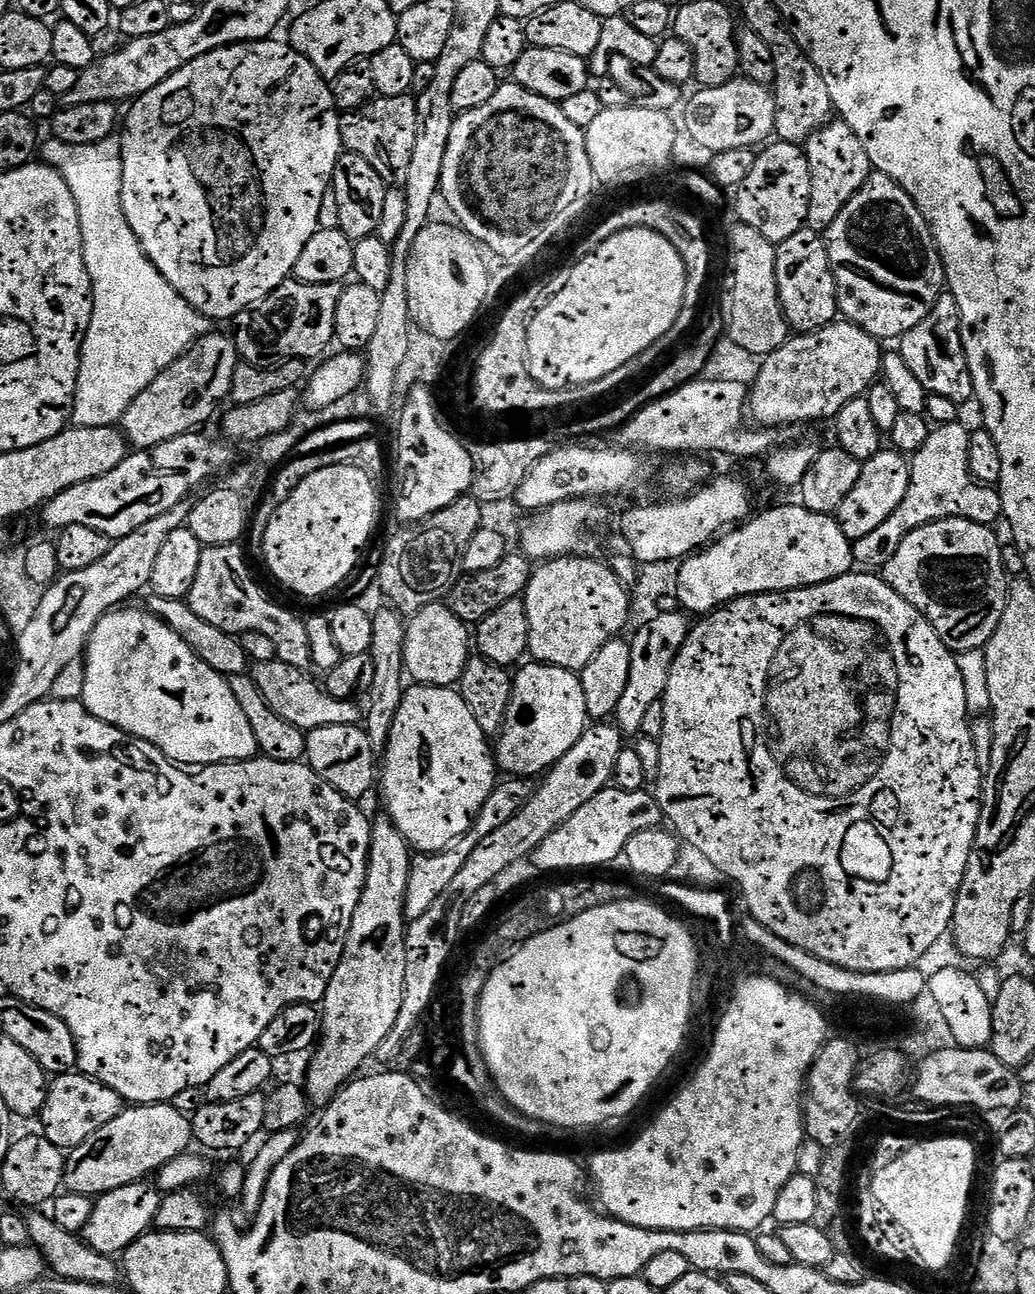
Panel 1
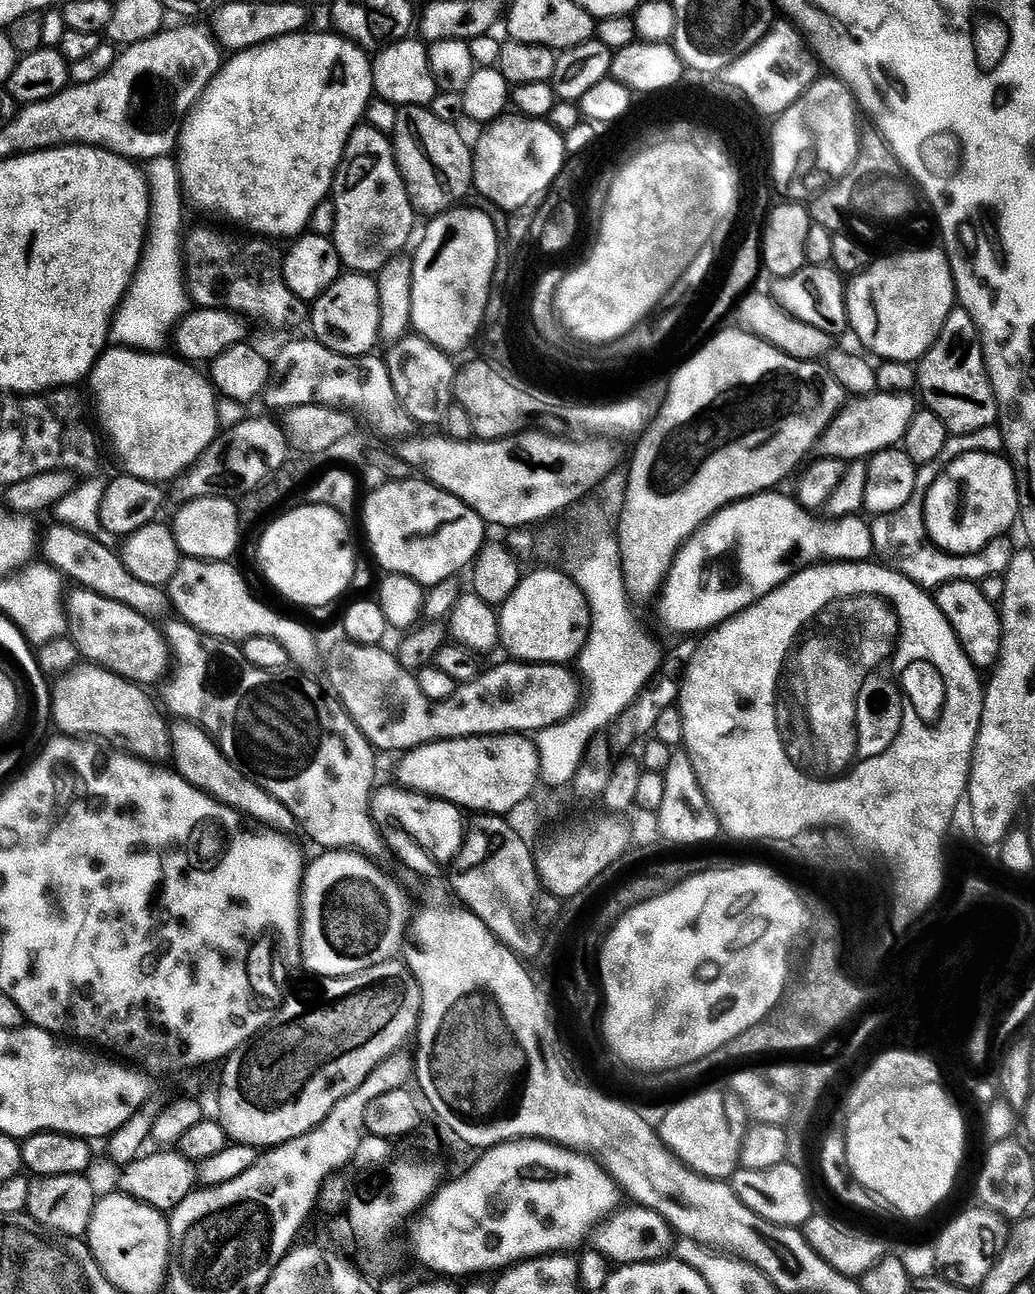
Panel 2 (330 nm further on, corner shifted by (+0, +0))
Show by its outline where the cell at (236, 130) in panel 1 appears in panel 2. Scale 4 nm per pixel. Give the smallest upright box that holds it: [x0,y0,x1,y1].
[178,30,373,238]

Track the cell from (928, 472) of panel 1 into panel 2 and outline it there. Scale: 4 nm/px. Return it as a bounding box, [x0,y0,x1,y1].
[871,426,1014,590]

